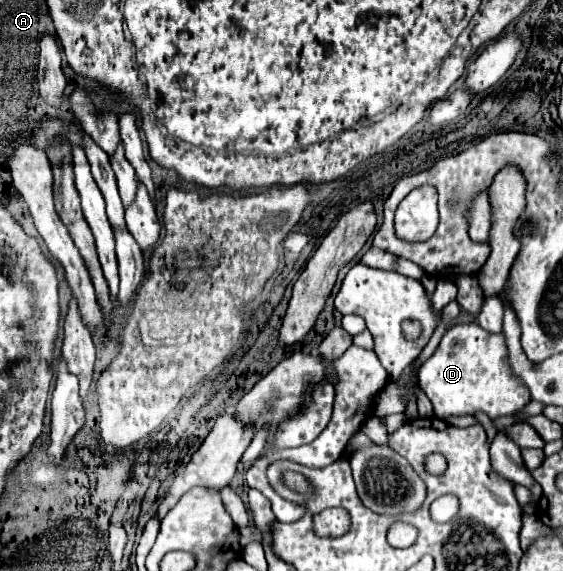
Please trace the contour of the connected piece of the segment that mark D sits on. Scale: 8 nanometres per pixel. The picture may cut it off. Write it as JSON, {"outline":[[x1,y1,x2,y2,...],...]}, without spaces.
{"outline":[[478,323,452,325,434,355,422,363,418,383,432,401,434,416,444,420,453,415,472,415,476,411,484,411,493,420,518,413,522,405,530,401,528,389,508,367,504,337,484,331]]}

